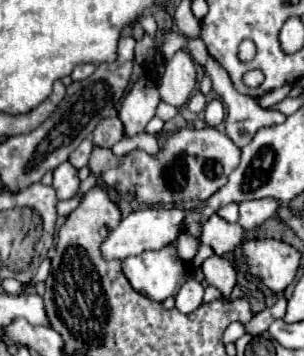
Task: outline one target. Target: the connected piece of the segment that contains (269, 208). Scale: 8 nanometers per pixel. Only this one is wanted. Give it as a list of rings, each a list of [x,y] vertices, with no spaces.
[[[260,198],[260,200],[248,200],[240,204],[240,220],[238,224],[244,230],[254,230],[268,218],[272,218],[278,210],[280,202],[276,198]]]

